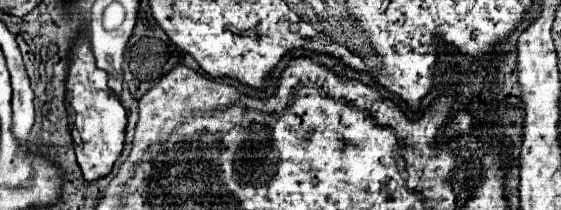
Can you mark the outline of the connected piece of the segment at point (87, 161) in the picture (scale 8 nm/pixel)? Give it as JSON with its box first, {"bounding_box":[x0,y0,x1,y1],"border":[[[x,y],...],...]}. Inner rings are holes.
{"bounding_box":[65,35,127,181],"border":[[[81,35],[71,53],[71,67],[67,79],[65,105],[69,113],[69,125],[73,133],[73,145],[77,153],[79,167],[87,181],[97,181],[111,173],[115,161],[123,151],[127,115],[115,93],[107,87],[107,73],[97,69],[95,57],[89,47],[89,37]]]}

